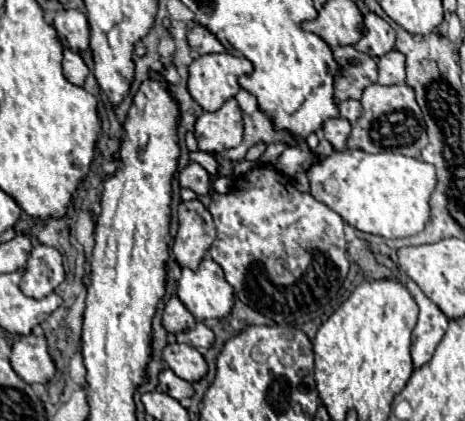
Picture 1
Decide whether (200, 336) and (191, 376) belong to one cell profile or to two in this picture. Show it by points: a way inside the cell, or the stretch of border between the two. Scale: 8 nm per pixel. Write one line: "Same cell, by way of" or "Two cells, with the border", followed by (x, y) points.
Two cells, with the border (174, 340), (177, 340), (179, 343), (192, 345), (194, 348), (197, 348), (203, 352)

